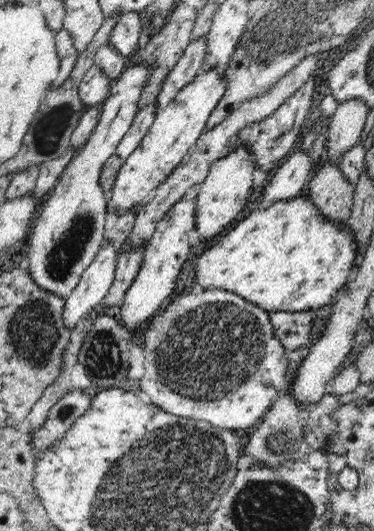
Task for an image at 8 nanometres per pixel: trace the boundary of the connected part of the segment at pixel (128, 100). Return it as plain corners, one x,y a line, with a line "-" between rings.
138,61
125,67
120,77
112,81
109,94
101,103
102,113
96,127
86,143
77,149
56,185
43,198
25,243
29,247
27,258
30,278
48,293
67,298
78,287
83,273
95,261
98,251
104,245
107,202
98,182
100,171
106,159
115,154
118,142
129,131
130,124
138,113
136,104
146,80
149,80
150,72
151,67

